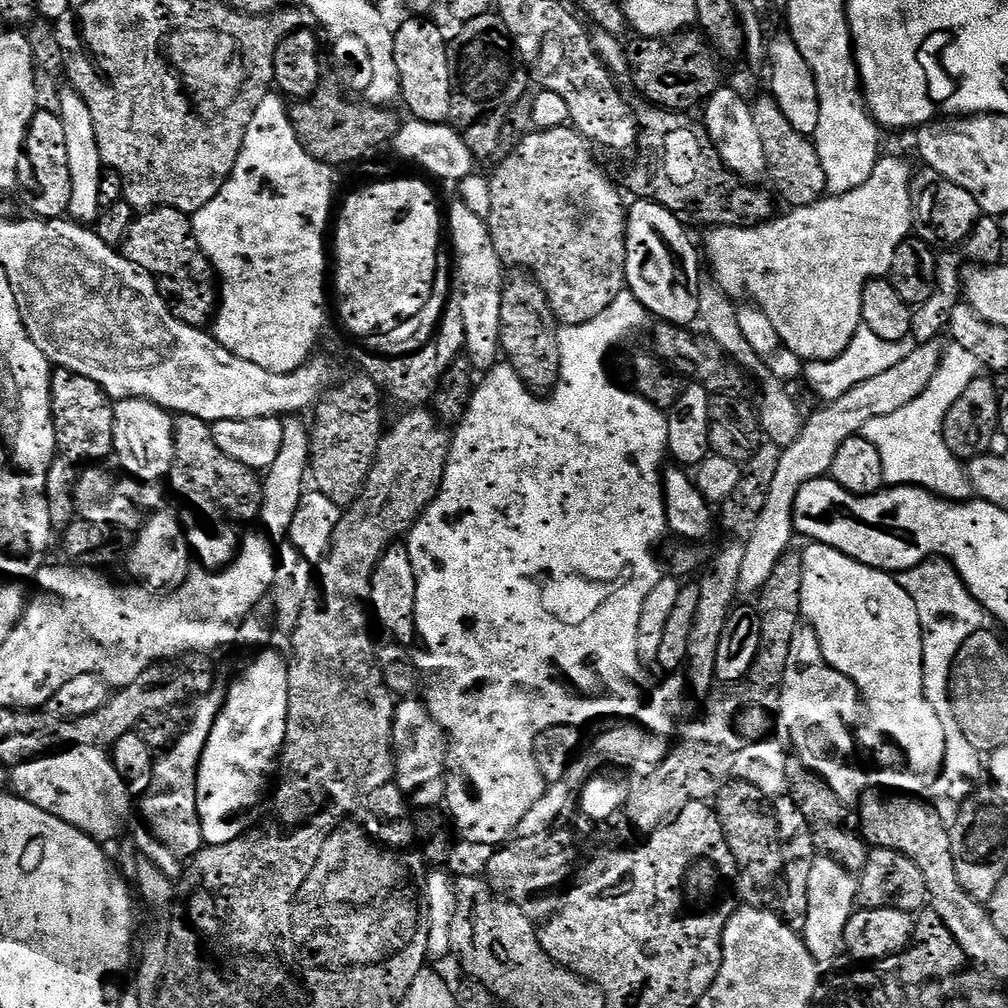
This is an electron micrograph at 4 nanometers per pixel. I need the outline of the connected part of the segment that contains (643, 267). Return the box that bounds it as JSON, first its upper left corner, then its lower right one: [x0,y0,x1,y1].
[626,199,702,326]

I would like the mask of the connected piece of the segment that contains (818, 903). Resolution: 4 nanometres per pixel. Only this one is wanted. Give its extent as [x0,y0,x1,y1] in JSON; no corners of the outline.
[802,855,858,966]

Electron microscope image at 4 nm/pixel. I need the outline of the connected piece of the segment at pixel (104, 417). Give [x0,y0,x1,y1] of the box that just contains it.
[52,368,114,466]

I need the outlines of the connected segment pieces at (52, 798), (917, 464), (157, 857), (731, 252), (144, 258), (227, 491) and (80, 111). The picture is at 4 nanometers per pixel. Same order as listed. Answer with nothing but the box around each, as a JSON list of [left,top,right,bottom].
[[11,747,124,842],[862,342,982,502],[136,690,225,878],[703,155,914,362],[122,208,218,328],[171,416,264,521],[59,86,106,225]]

